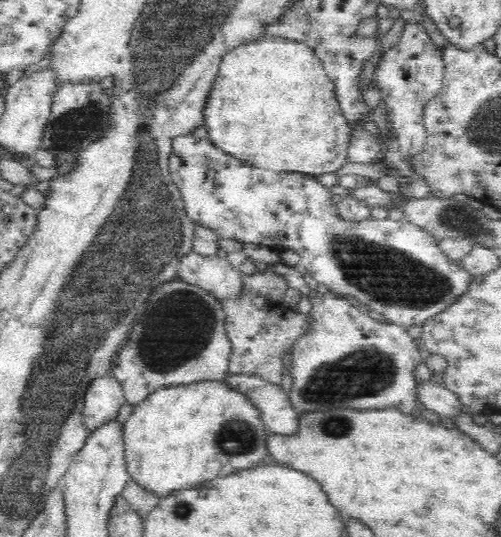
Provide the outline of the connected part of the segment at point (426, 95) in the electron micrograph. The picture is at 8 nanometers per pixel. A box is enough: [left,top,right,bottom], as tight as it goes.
[373,23,444,157]

